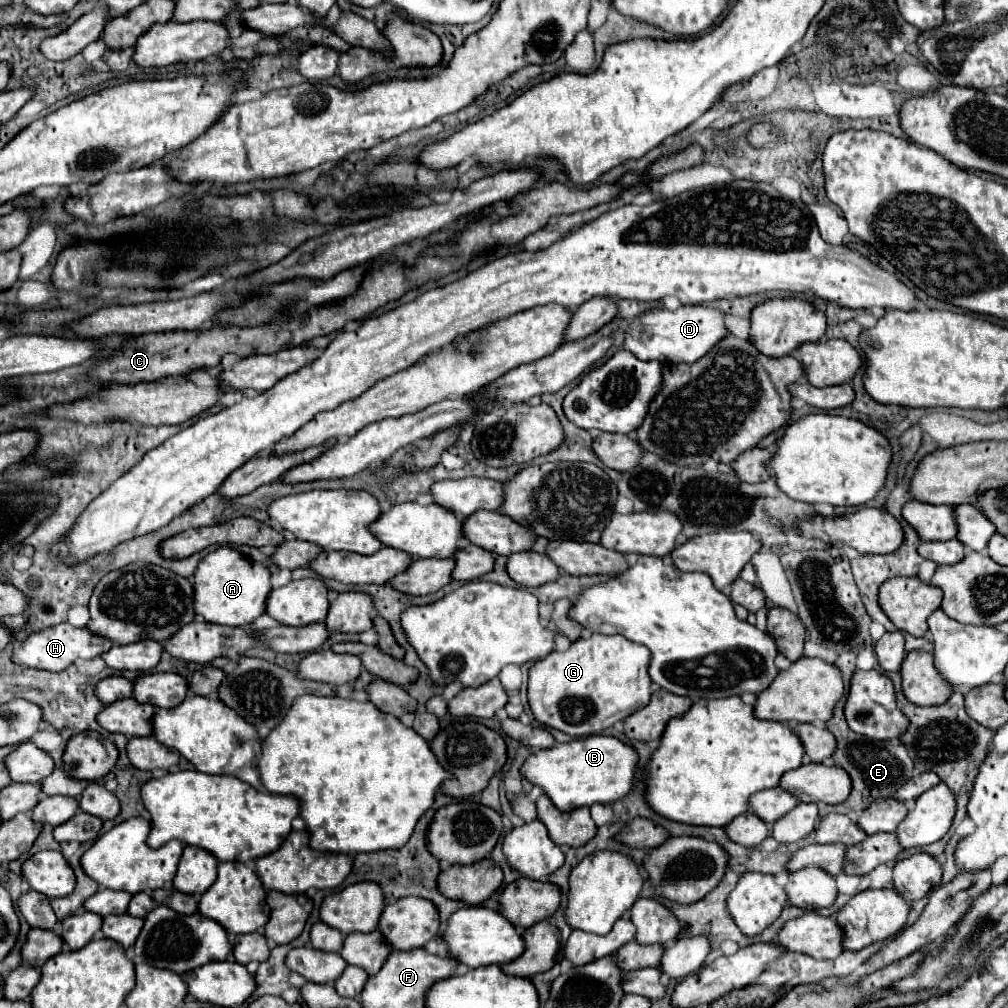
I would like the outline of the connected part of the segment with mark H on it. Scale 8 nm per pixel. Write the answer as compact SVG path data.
M59 623L53 627L45 627L41 631L31 633L21 647L13 649L11 661L23 667L33 667L33 669L45 669L45 671L63 671L67 669L75 659L95 659L103 655L105 651L111 649L113 643L109 639L101 639L99 635L91 635L89 629L75 629L69 623Z

